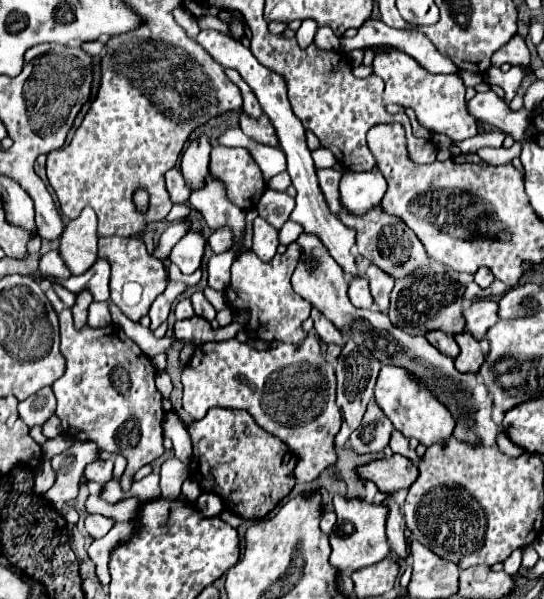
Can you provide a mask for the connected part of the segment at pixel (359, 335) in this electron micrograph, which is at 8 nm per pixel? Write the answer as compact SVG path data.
M303 233L297 243L301 245L303 255L301 265L297 265L291 277L293 289L311 301L313 307L321 309L321 313L325 313L325 317L329 317L329 321L333 321L347 339L353 339L357 345L365 345L383 365L401 365L417 375L417 381L431 389L451 409L453 417L457 419L453 431L455 437L461 437L461 441L481 441L483 445L495 445L499 427L491 421L491 399L483 381L475 373L459 373L453 367L453 359L435 349L423 335L405 333L403 329L395 327L383 313L357 309L347 295L349 283L345 281L341 267L329 257L325 245L321 245L321 241L317 241L317 237L311 233Z

